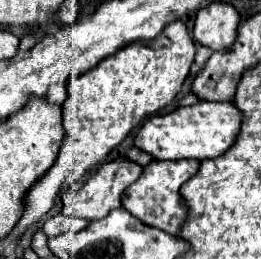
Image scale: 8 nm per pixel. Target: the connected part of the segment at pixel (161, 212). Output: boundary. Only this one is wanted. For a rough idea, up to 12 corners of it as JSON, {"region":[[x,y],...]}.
{"region":[[194,159],[152,160],[124,190],[122,208],[176,234],[188,216],[180,186]]}

